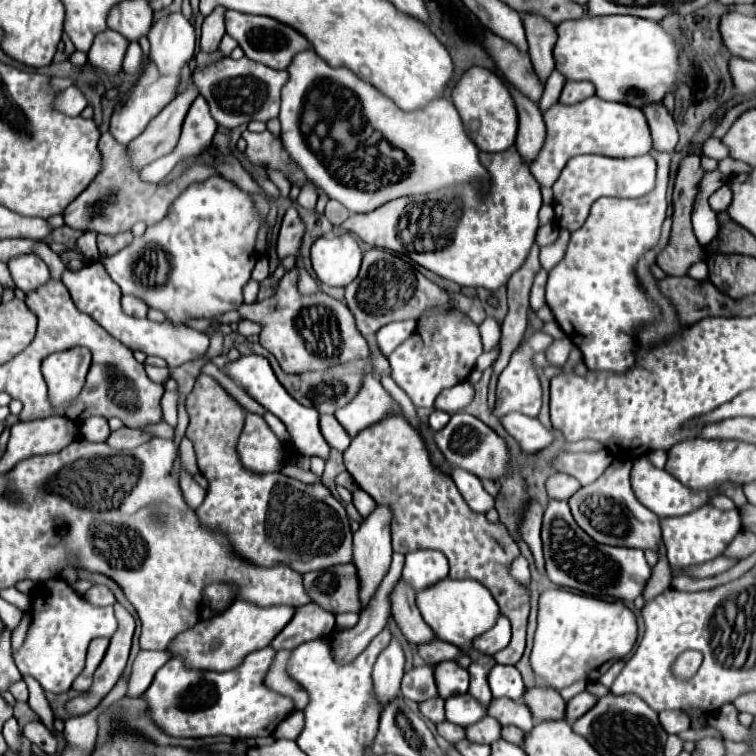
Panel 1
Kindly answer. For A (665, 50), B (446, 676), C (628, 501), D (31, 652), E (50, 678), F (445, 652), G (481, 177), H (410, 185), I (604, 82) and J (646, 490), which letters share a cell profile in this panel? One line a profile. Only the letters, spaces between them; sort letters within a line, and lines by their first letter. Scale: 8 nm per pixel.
A I
B
C
D E
F
G H
J

